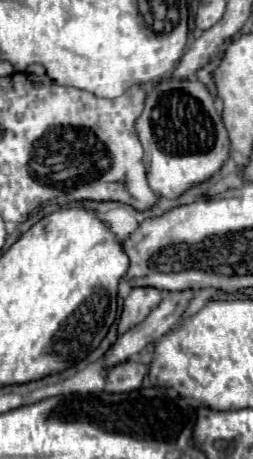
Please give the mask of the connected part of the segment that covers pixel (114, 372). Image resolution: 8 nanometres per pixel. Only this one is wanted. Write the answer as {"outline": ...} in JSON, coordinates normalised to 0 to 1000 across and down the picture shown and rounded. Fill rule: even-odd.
{"outline":[[[490,786],[435,804],[419,826],[419,852],[427,856],[514,856],[561,843],[561,830],[577,821],[585,804],[561,791]]]}

